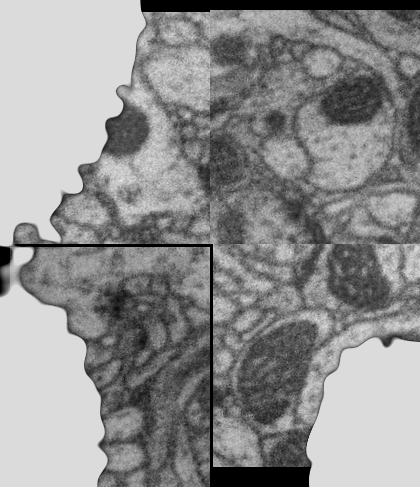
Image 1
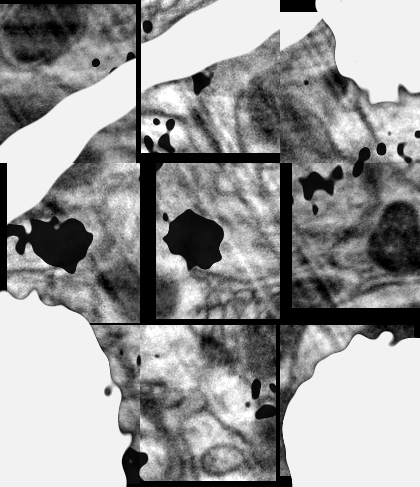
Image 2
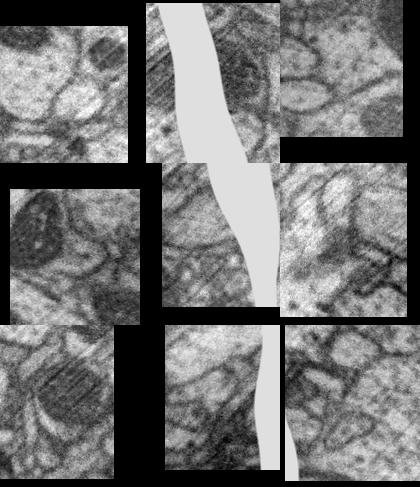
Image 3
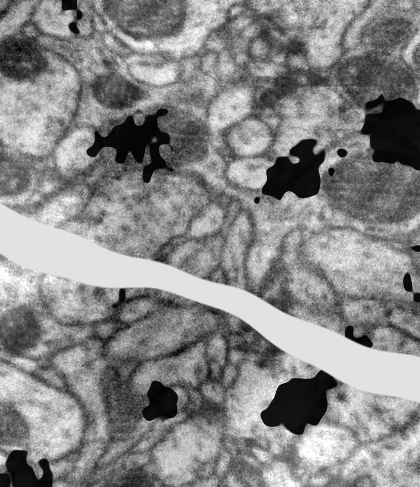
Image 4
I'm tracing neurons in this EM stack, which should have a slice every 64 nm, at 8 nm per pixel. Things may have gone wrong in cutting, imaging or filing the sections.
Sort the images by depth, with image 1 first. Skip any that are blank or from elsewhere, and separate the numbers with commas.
1, 2, 3, 4

